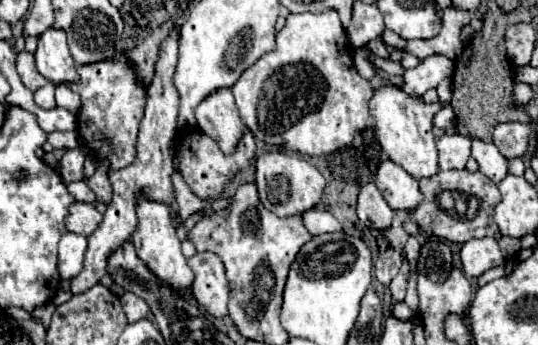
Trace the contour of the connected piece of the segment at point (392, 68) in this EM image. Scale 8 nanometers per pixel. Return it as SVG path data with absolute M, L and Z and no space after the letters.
M368 50L368 54L370 54L370 60L372 60L378 68L382 68L384 72L388 72L388 74L402 74L402 72L404 72L404 68L402 68L402 64L400 64L400 62L392 62L392 60L378 58L378 56L376 56L376 54L372 54L370 50Z

